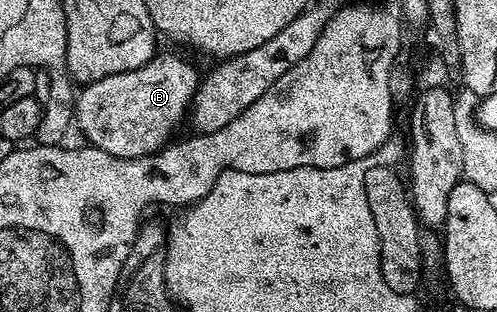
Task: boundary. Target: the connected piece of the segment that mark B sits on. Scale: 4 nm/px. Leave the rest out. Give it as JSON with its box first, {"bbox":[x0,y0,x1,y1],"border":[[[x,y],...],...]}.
{"bbox":[73,54,200,159],"border":[[[155,54],[140,69],[132,69],[124,73],[112,73],[108,77],[100,77],[85,84],[77,92],[73,100],[73,122],[82,130],[82,135],[89,146],[104,149],[104,153],[112,153],[112,157],[125,159],[143,159],[162,150],[171,142],[174,130],[187,118],[190,105],[200,82],[200,71],[190,63],[185,63],[178,55]]]}

